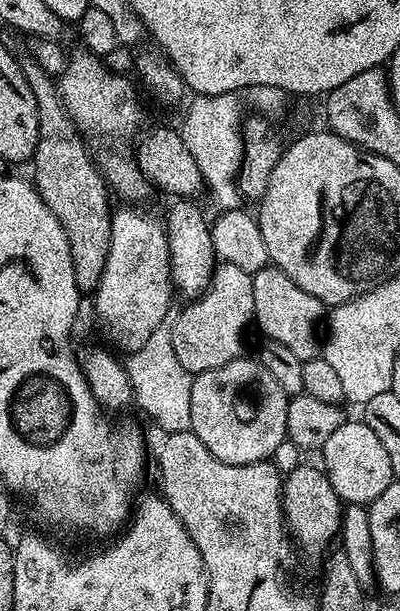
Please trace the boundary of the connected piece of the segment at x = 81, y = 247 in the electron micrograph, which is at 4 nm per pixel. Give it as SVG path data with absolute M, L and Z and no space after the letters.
M30 55L19 58L22 75L34 91L38 103L38 147L30 165L36 170L30 174L42 203L54 211L66 239L70 243L70 259L74 259L74 279L81 294L91 294L100 285L102 271L106 271L106 255L110 255L110 227L113 212L108 209L110 190L94 157L88 154L85 138L78 132L60 98L57 78L50 76Z

